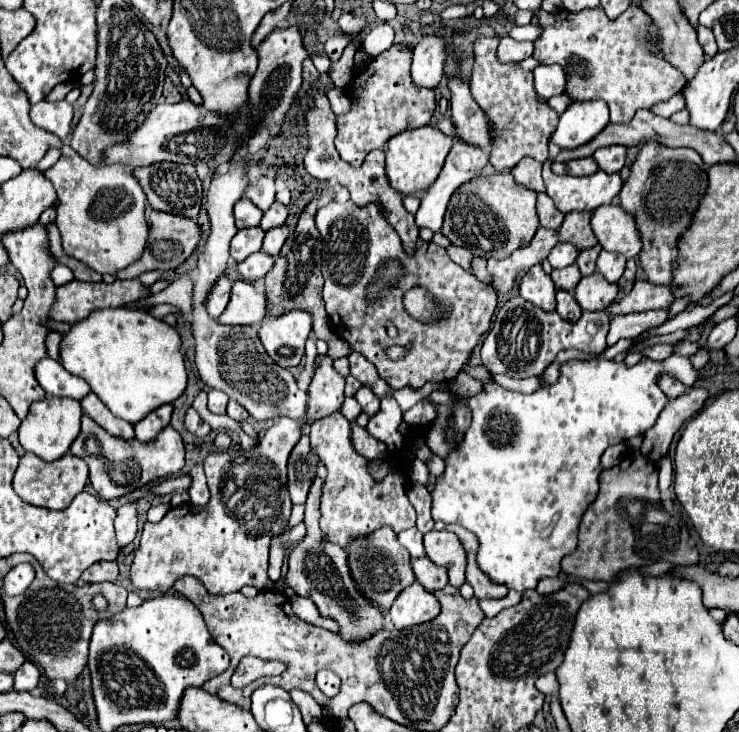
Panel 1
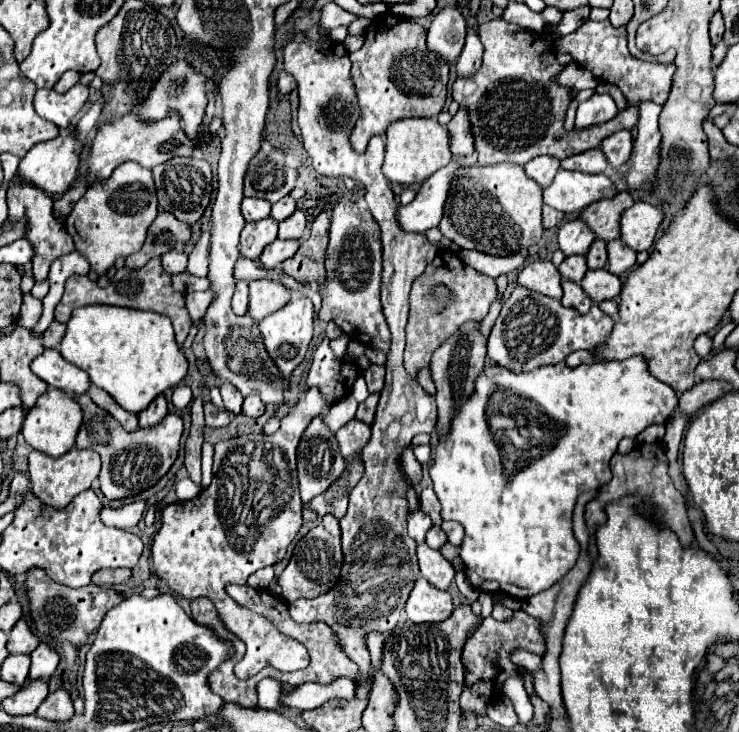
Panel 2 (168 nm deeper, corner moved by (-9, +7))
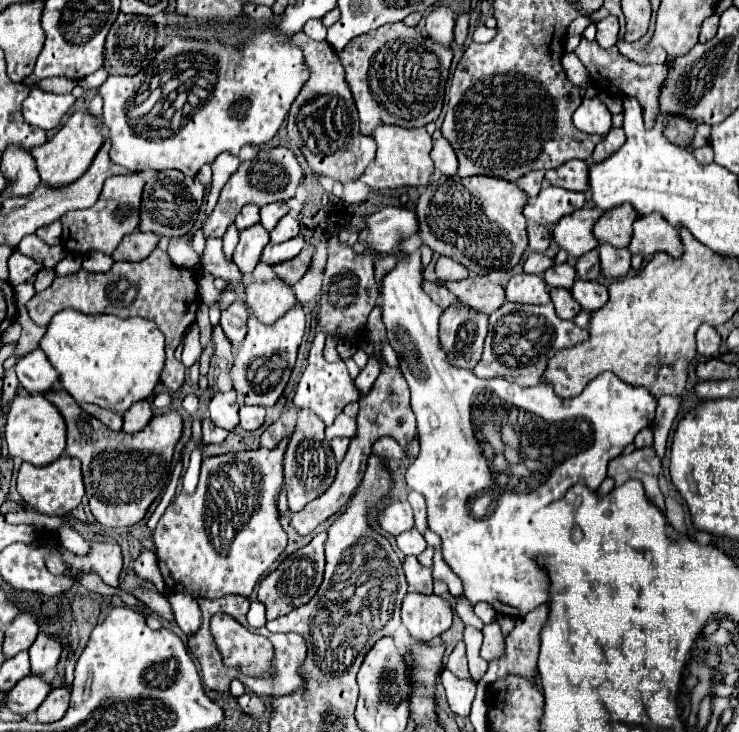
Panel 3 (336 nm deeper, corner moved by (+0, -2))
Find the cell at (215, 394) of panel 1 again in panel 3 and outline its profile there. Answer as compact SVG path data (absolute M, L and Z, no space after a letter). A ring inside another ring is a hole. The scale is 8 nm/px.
M229 390L229 392L217 392L211 402L209 402L209 416L211 420L225 428L225 430L231 430L239 424L239 404L237 404L237 396L235 396L235 390Z

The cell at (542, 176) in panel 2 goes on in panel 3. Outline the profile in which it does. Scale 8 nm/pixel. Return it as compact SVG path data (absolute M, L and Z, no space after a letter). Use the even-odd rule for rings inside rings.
M533 170L533 172L525 174L525 176L521 176L515 184L521 190L525 190L527 196L537 196L541 186L543 186L543 176L545 176L545 170Z

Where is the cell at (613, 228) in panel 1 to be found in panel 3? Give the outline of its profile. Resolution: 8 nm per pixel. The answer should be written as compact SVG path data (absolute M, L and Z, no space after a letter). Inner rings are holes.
M659 214L639 216L633 222L633 236L627 246L631 254L639 254L643 258L653 256L655 252L669 252L673 256L681 254L681 240L677 230L663 220Z

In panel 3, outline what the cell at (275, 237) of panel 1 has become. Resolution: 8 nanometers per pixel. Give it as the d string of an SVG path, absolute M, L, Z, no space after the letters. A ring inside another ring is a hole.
M287 214L271 230L271 244L281 244L281 242L287 242L295 236L299 236L299 222L291 214Z

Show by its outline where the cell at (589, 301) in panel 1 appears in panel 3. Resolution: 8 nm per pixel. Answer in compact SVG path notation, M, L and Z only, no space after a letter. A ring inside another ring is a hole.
M575 280L573 288L571 288L573 298L589 312L595 312L599 308L603 308L609 300L609 292L603 284L599 282L589 282L589 280Z

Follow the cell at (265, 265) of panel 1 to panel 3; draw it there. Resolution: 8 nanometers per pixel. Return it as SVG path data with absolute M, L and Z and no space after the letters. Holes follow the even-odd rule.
M297 236L297 238L291 238L283 244L267 244L263 254L261 254L261 262L265 264L279 264L279 262L285 262L285 260L291 260L293 256L297 256L305 246L305 240L303 236Z

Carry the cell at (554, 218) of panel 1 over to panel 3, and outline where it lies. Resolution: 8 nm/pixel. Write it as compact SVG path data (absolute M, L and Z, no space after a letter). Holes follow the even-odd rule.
M529 222L527 234L529 234L529 250L533 250L533 252L545 252L547 250L547 246L551 242L551 234L545 226Z

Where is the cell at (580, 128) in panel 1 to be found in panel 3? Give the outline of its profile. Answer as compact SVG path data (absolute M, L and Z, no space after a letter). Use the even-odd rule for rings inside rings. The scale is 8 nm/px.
M599 98L583 100L573 114L573 124L583 132L607 134L611 130L611 112ZM587 128L607 128L607 130L587 130Z

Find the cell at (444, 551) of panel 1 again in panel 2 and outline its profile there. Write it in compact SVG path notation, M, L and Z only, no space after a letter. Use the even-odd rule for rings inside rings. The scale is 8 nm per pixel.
M430 527L426 533L426 545L430 545L432 549L440 549L446 543L446 533L440 527Z

